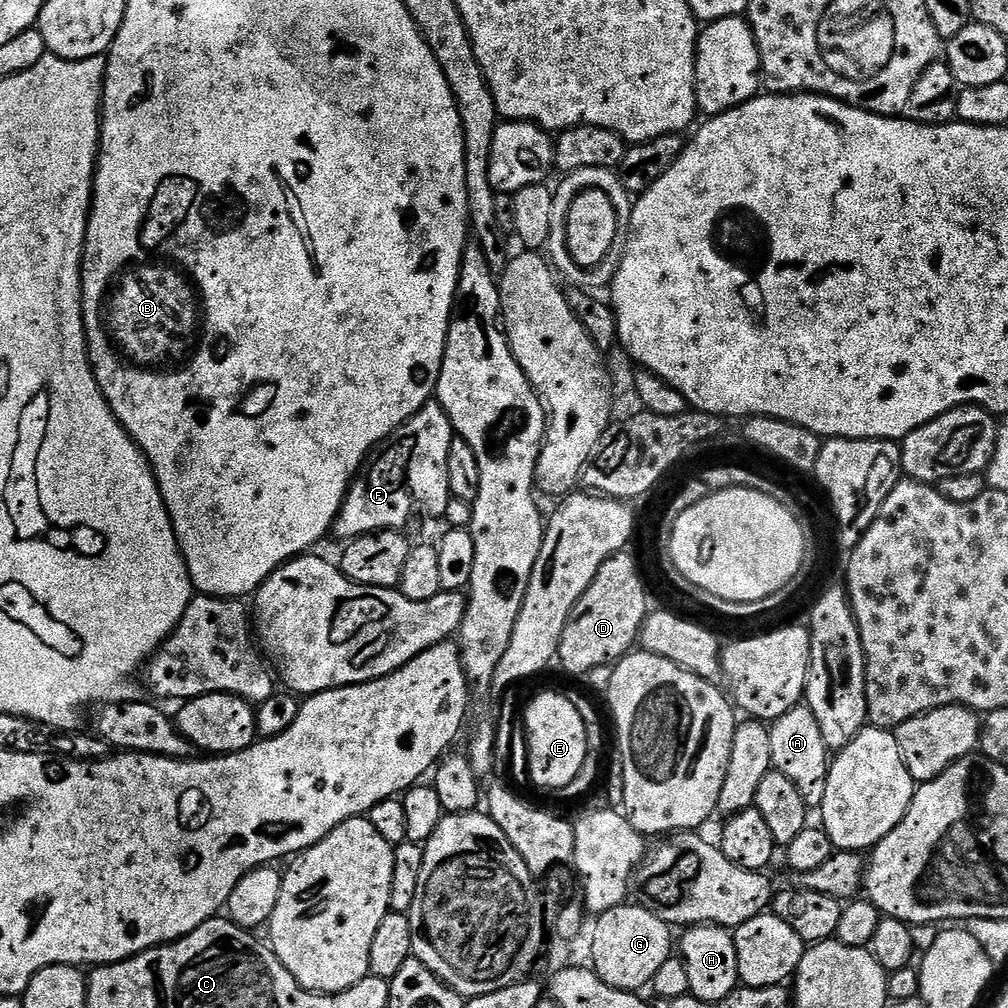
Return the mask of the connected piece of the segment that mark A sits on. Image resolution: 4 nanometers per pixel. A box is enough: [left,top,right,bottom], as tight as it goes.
[770,706,830,810]

